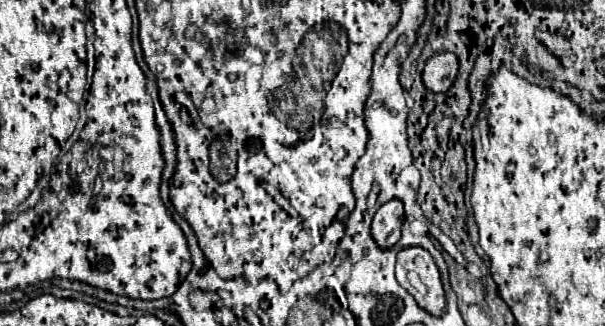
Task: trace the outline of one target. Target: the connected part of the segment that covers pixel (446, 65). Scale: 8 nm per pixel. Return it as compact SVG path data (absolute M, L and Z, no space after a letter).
M439 52L431 56L423 68L423 84L431 92L447 92L457 76L459 58L453 52Z

